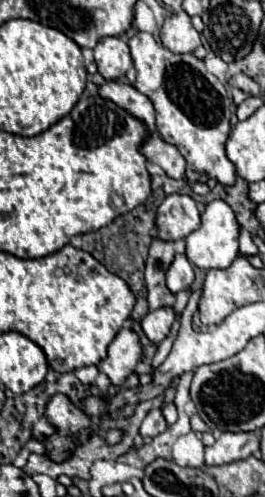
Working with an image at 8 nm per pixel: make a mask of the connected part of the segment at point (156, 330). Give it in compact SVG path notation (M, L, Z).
M158 308L154 312L148 312L140 324L142 324L142 330L148 336L148 340L152 344L160 344L170 334L174 318L176 316L174 316L172 308Z

